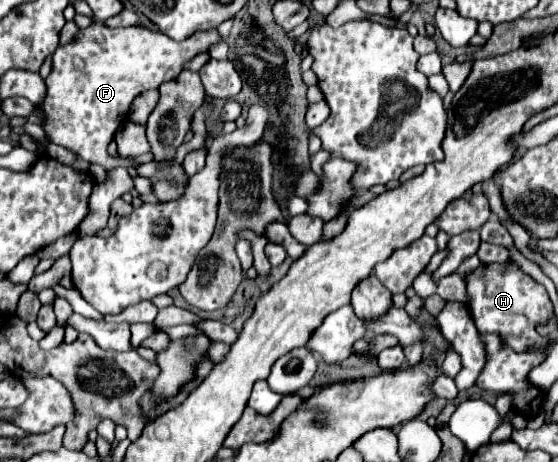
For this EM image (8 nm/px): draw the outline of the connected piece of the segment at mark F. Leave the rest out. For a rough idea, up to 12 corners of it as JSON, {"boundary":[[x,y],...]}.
{"boundary":[[95,22],[55,50],[31,120],[109,170],[133,98],[221,42]]}

